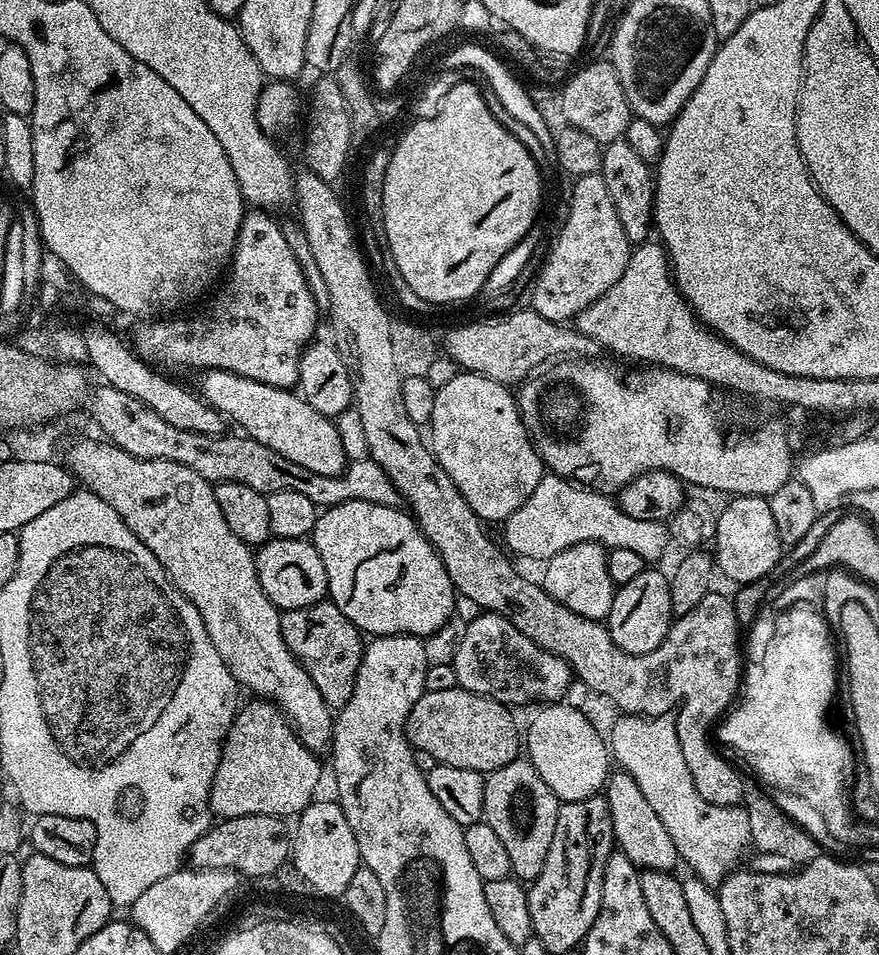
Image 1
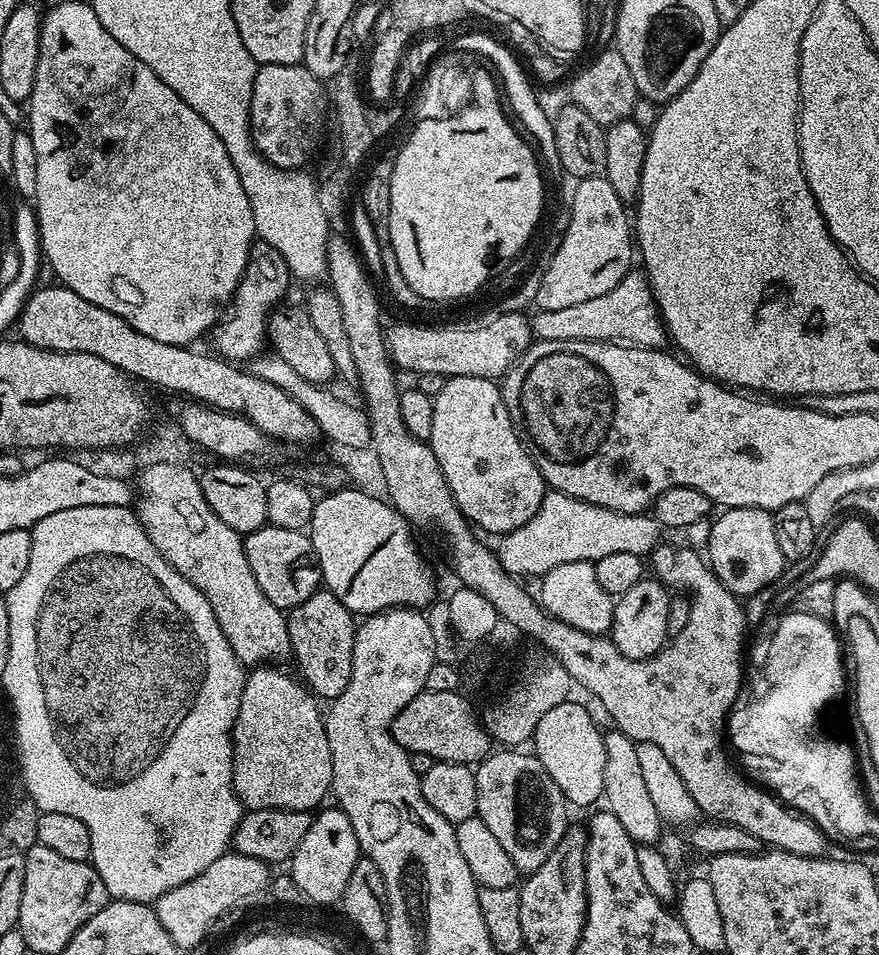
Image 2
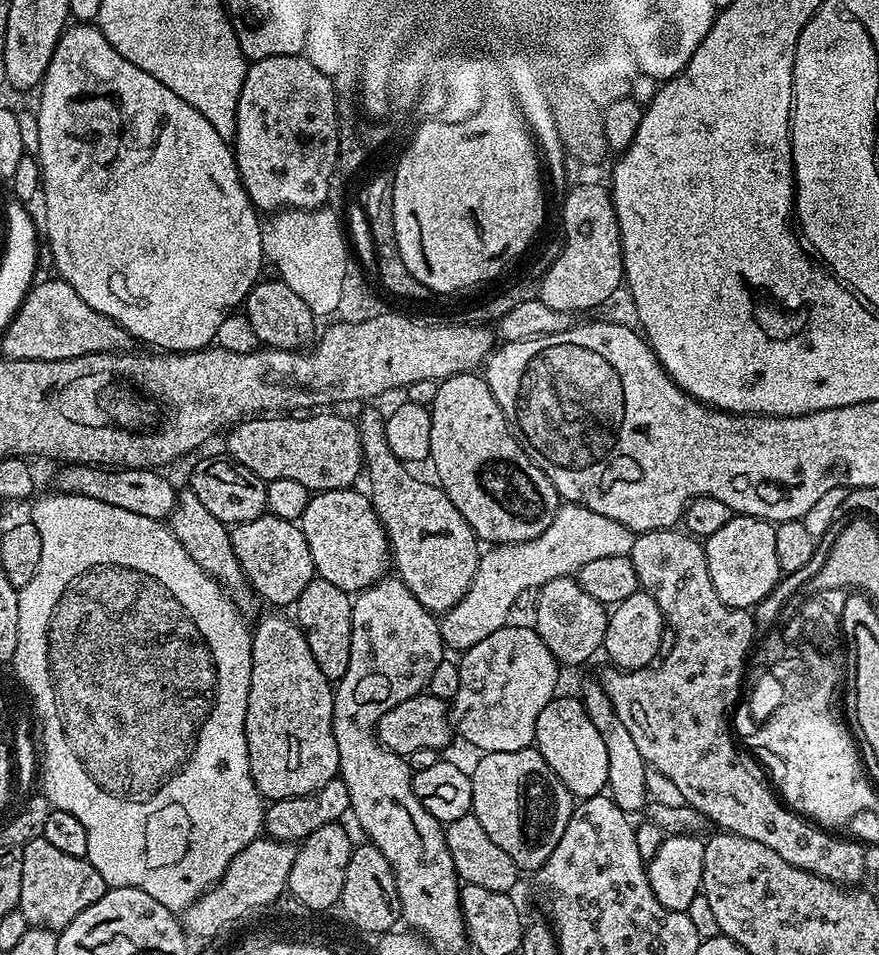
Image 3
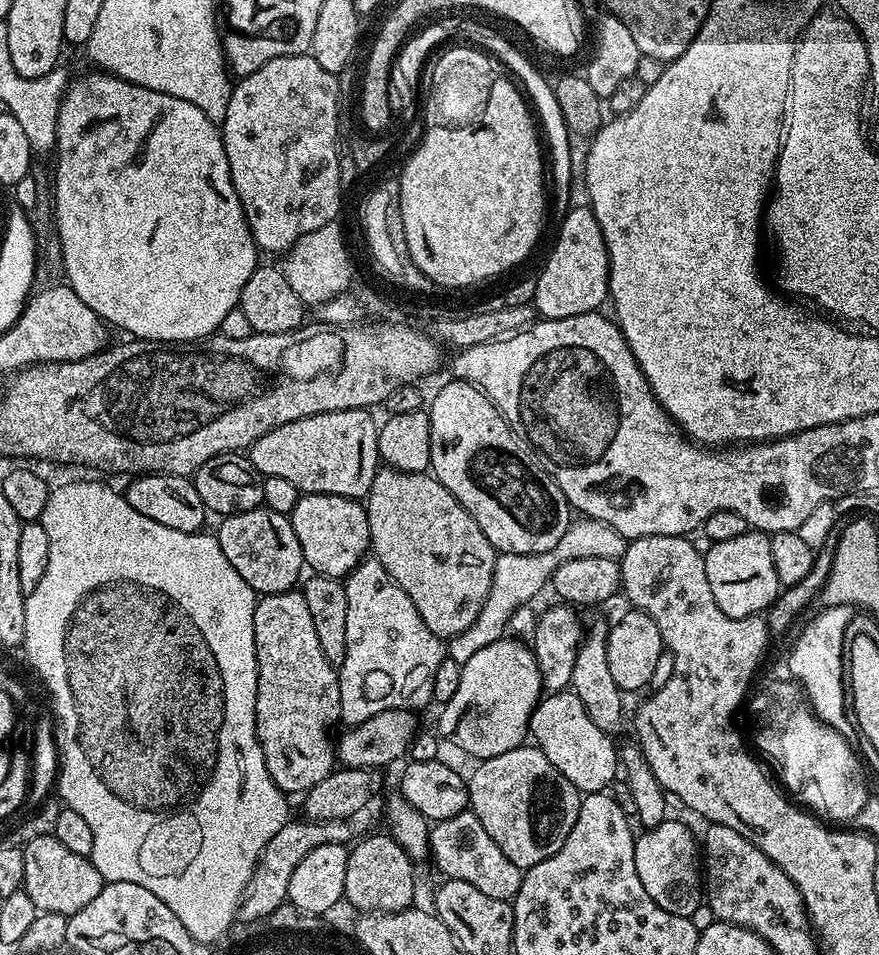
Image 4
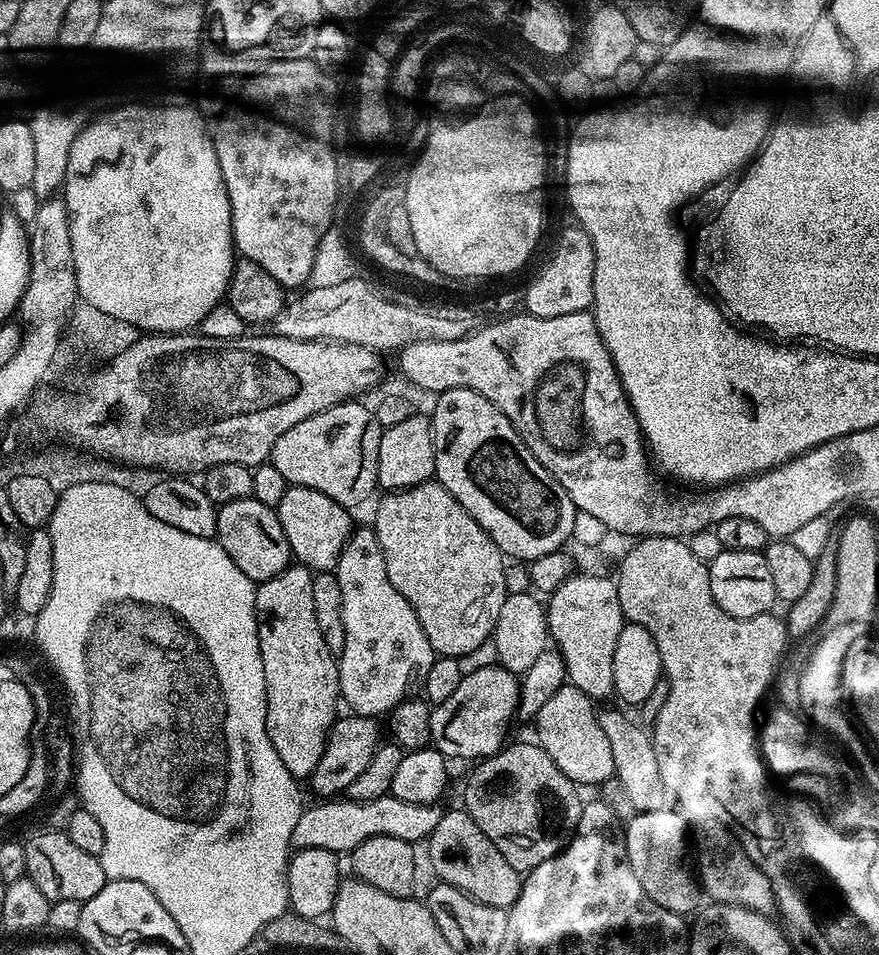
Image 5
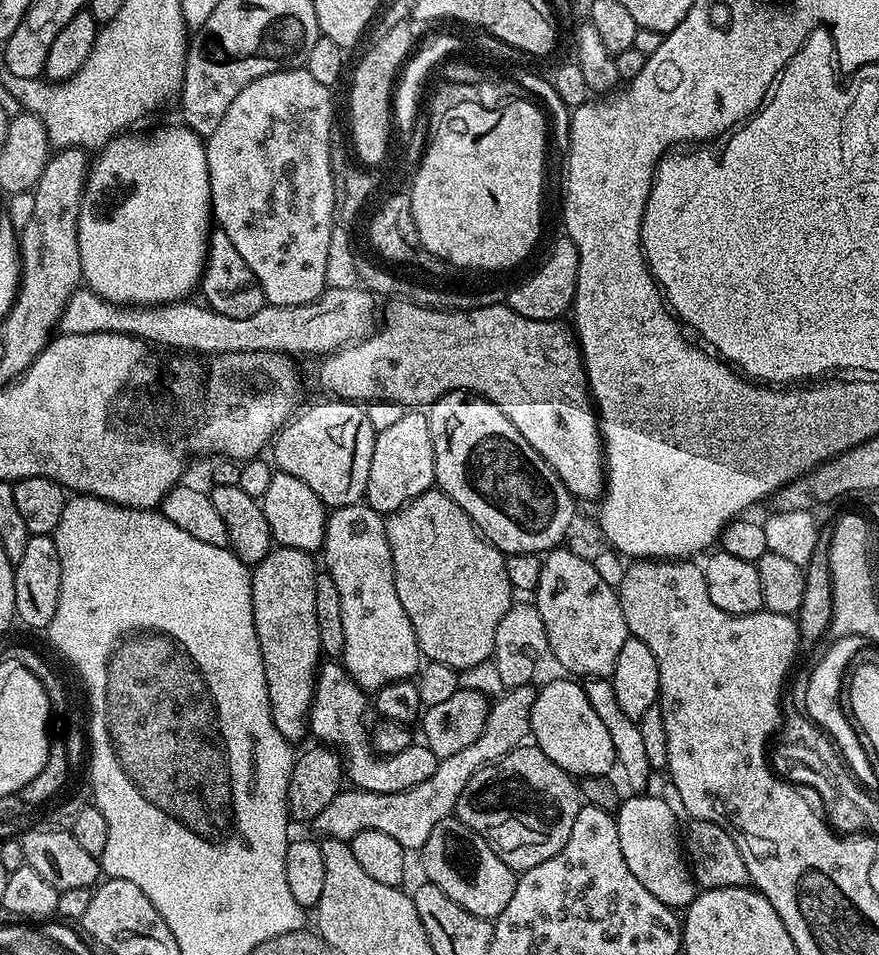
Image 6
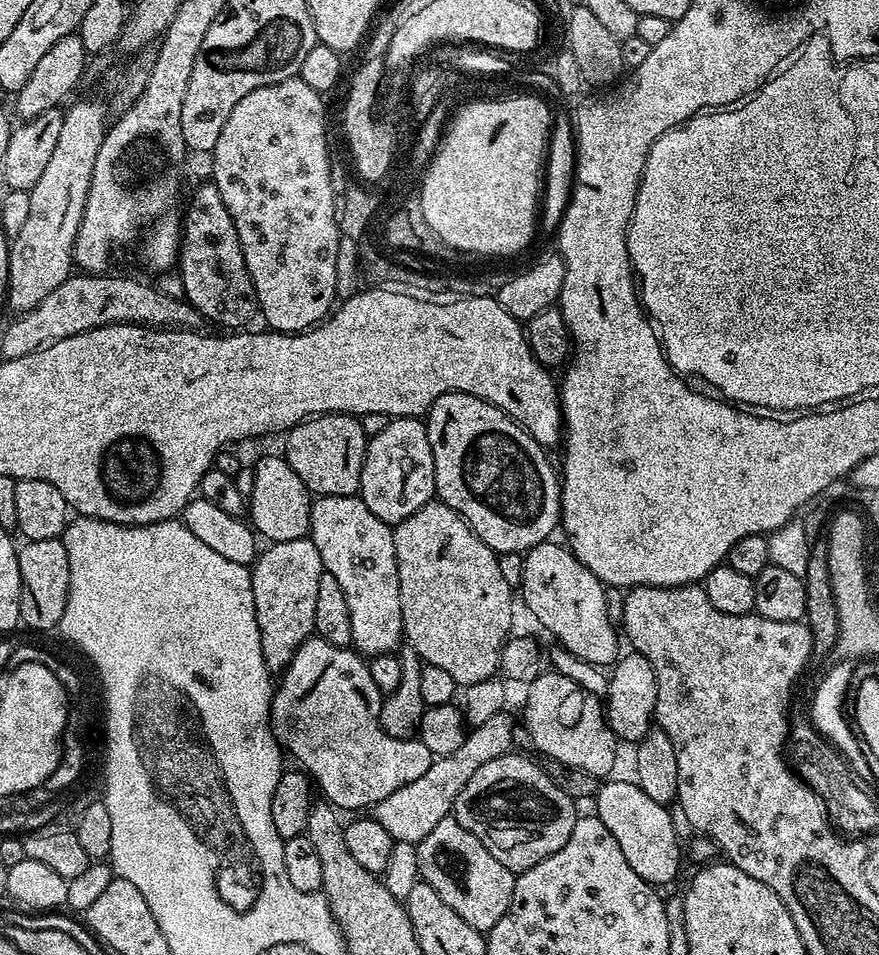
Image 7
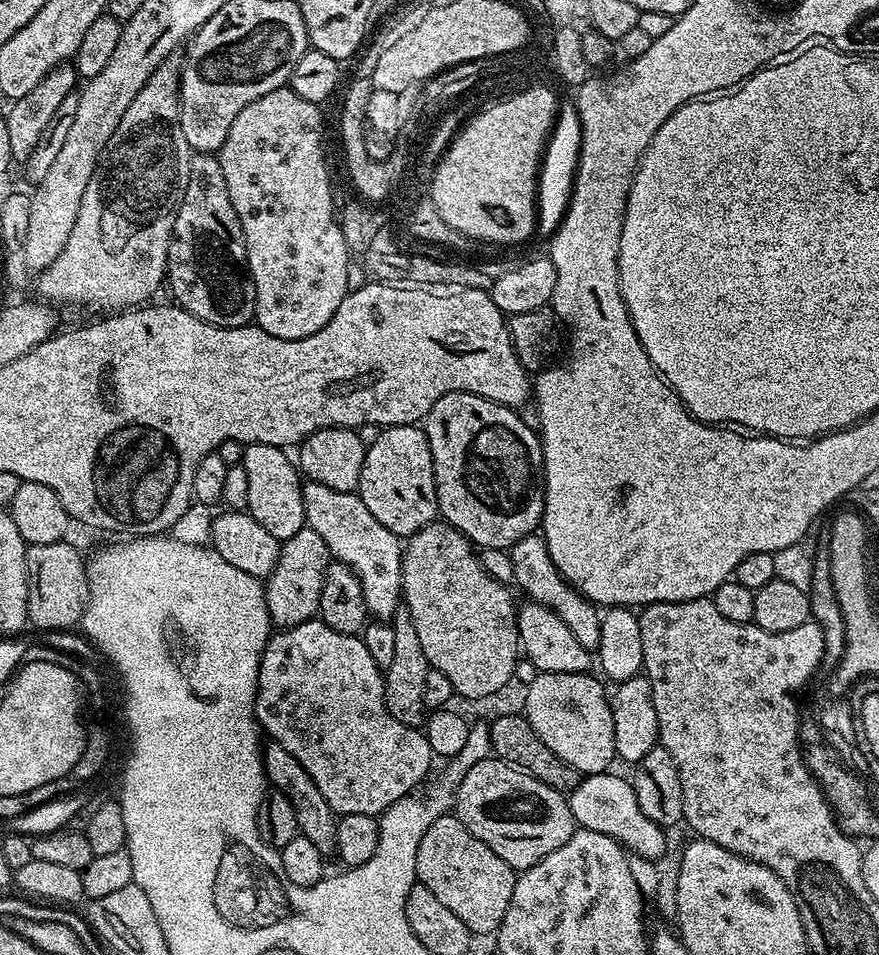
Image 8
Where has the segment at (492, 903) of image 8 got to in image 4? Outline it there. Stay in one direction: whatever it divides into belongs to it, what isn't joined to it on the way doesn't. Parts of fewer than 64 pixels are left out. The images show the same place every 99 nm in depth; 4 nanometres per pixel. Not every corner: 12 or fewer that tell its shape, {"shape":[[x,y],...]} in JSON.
{"shape":[[470,810],[428,834],[441,877],[515,900],[524,872]]}

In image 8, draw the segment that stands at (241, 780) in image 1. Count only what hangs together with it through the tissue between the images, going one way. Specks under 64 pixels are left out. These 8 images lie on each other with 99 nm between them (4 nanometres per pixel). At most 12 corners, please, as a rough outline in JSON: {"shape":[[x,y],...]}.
{"shape":[[307,526],[281,543],[264,584],[268,617],[293,628],[319,613],[329,562]]}

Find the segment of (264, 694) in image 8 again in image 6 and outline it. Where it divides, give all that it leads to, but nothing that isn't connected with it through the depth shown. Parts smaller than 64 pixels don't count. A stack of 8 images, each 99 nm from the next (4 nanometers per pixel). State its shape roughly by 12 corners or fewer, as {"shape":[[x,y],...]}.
{"shape":[[340,662],[316,673],[308,732],[346,761],[357,788],[390,794],[434,774],[423,743],[356,748],[370,704]]}

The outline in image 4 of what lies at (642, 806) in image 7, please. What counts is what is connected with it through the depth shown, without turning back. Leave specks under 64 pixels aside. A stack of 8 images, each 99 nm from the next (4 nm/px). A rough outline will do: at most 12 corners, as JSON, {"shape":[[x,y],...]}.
{"shape":[[669,818],[641,831],[634,866],[675,916],[702,908],[698,840]]}

